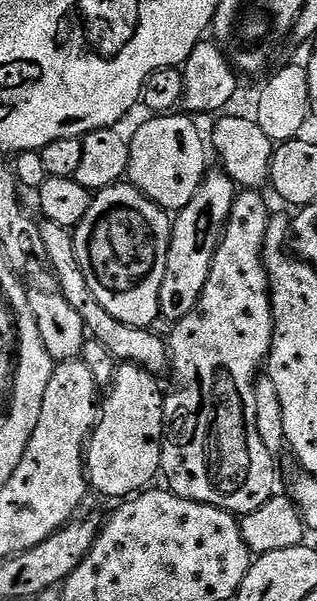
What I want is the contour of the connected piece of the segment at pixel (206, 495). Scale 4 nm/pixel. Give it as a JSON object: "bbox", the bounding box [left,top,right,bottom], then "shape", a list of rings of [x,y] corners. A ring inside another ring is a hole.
{"bbox":[161,189,276,516],"shape":[[[243,189],[241,193],[237,195],[232,204],[232,212],[230,218],[226,221],[226,230],[222,234],[220,244],[216,248],[216,256],[212,260],[212,272],[208,272],[208,284],[204,284],[204,292],[200,296],[200,300],[196,304],[196,308],[192,308],[192,312],[188,312],[188,316],[184,316],[180,321],[174,323],[174,331],[168,339],[168,362],[172,367],[174,366],[174,391],[167,393],[164,398],[164,405],[166,407],[166,425],[164,427],[164,433],[162,436],[162,469],[161,473],[166,474],[165,485],[168,487],[170,493],[180,496],[181,498],[187,498],[193,502],[203,502],[209,506],[215,506],[221,510],[226,510],[232,515],[241,516],[248,512],[256,512],[256,508],[260,508],[260,504],[264,504],[269,498],[275,497],[276,490],[274,490],[274,462],[276,462],[275,455],[268,452],[268,448],[264,448],[264,440],[260,440],[260,432],[256,429],[256,392],[254,391],[254,383],[259,377],[260,371],[263,369],[264,363],[270,356],[270,349],[272,348],[272,336],[274,335],[274,317],[272,316],[272,304],[270,303],[270,277],[266,275],[266,264],[262,258],[262,249],[264,248],[264,236],[268,232],[268,224],[272,217],[272,210],[266,207],[266,202],[261,198],[261,193],[258,190]]]}

